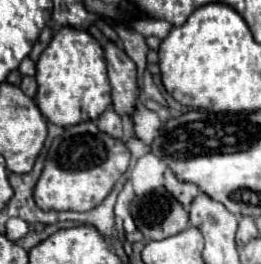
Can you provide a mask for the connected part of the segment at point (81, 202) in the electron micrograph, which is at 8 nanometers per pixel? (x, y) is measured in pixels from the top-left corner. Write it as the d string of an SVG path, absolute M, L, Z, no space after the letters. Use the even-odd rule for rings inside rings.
M93 121L67 127L49 147L45 169L35 185L35 203L45 211L89 211L111 193L117 179L127 171L129 157L123 141L99 131Z

